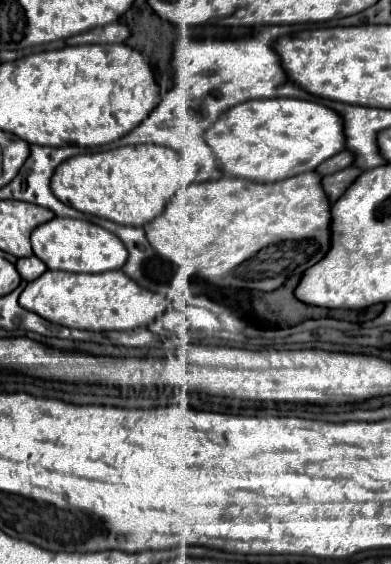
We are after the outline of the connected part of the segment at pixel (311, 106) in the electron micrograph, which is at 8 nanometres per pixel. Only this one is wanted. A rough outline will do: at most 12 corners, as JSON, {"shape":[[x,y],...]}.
{"shape":[[255,99],[205,133],[219,171],[273,183],[345,149],[315,101]]}

